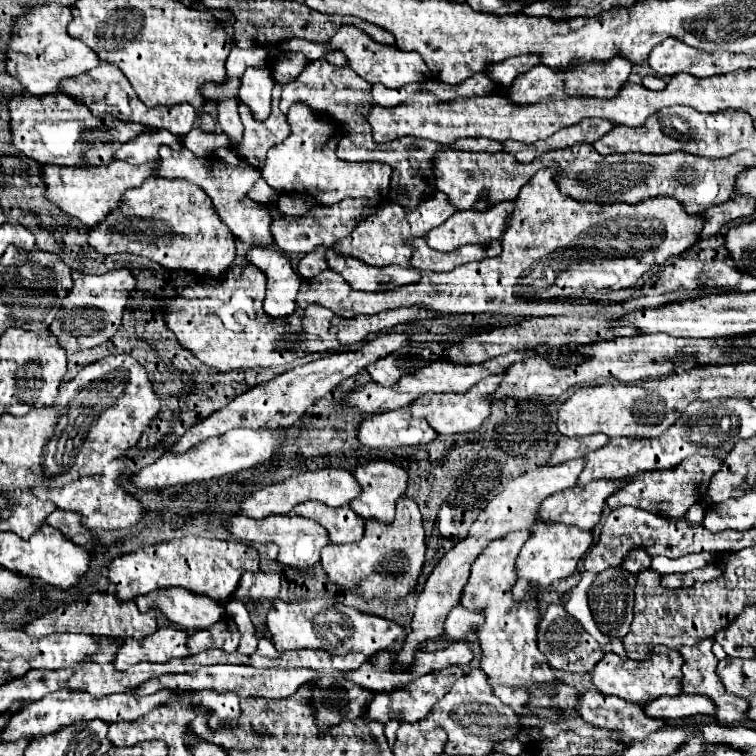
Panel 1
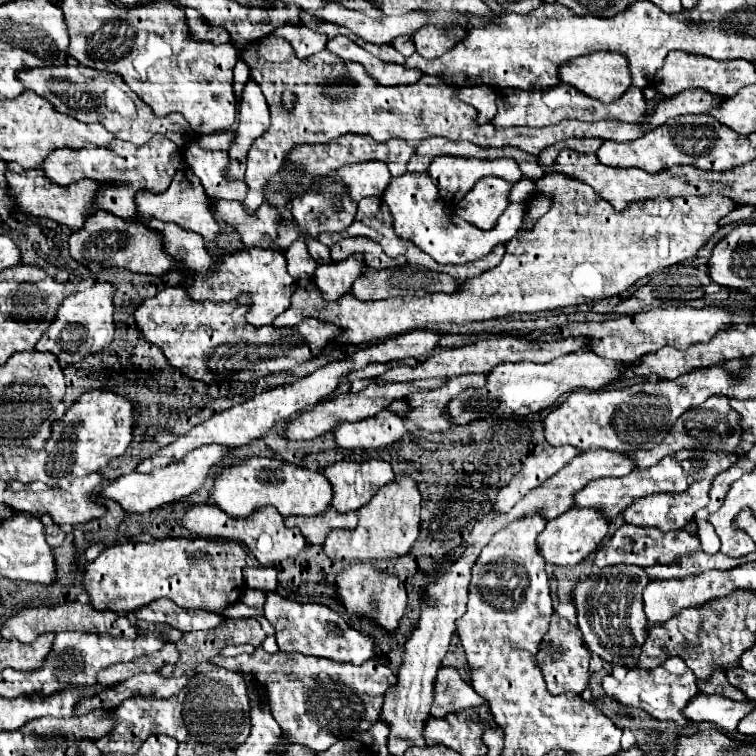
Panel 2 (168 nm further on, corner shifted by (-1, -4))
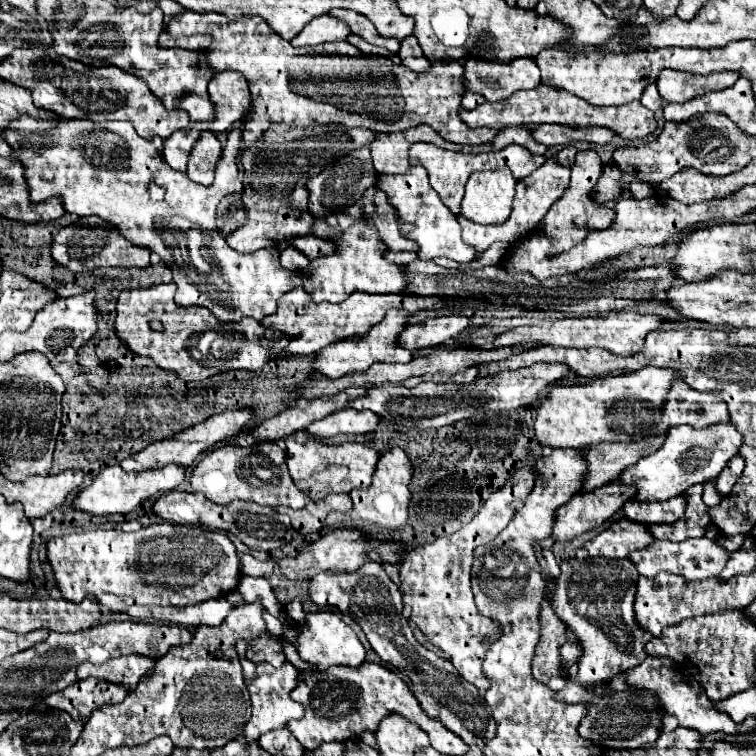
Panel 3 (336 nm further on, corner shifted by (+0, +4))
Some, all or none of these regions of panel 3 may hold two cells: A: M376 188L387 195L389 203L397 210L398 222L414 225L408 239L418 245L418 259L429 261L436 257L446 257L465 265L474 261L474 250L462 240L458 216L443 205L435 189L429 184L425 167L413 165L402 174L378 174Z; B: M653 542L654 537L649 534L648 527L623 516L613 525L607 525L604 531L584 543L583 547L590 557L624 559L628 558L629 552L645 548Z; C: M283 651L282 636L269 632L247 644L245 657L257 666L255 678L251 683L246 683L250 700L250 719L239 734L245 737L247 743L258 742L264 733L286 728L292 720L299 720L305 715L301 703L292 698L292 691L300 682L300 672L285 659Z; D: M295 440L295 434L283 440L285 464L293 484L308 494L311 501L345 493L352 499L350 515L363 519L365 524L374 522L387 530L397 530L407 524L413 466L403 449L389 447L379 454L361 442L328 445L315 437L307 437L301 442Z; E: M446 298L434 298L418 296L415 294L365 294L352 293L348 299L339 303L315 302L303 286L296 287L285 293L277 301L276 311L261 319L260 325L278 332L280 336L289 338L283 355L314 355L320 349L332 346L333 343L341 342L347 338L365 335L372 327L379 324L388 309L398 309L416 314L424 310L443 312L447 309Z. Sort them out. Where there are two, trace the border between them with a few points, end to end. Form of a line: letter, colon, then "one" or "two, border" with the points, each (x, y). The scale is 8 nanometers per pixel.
A: one
B: one
C: two, border (285, 659), (282, 665), (277, 667), (269, 662), (260, 662), (256, 665)
D: two, border (379, 454), (369, 485), (364, 488), (353, 488), (348, 494)
E: one

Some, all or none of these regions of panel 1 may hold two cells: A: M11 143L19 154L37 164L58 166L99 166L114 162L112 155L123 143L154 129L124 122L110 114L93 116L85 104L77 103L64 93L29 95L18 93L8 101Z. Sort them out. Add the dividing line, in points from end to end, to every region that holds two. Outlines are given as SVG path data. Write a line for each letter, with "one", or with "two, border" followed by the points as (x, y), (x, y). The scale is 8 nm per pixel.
A: one

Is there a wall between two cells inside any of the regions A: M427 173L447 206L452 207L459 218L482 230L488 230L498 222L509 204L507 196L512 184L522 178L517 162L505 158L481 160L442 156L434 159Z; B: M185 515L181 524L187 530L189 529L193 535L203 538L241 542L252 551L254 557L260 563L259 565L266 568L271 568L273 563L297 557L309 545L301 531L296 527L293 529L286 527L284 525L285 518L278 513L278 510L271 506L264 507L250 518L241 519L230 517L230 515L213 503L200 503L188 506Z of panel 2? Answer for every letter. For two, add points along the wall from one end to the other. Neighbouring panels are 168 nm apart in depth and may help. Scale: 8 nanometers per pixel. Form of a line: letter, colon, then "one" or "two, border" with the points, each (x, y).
A: two, border (511, 184), (497, 176), (485, 176), (452, 207)
B: one

